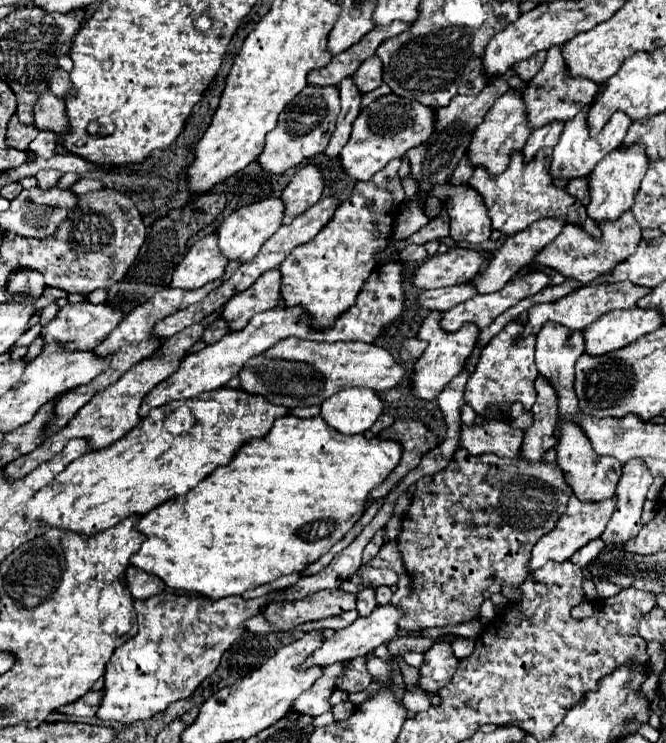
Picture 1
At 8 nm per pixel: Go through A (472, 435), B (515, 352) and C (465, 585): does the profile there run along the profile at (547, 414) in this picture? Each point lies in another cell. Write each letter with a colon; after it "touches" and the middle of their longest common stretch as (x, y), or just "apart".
A: touches (521, 444)
B: touches (535, 391)
C: touches (529, 460)

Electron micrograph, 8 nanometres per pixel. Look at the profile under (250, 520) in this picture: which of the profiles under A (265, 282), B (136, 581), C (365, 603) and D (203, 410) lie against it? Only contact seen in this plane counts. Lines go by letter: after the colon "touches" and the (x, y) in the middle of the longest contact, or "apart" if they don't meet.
A: apart
B: touches (152, 574)
C: apart
D: touches (217, 467)

